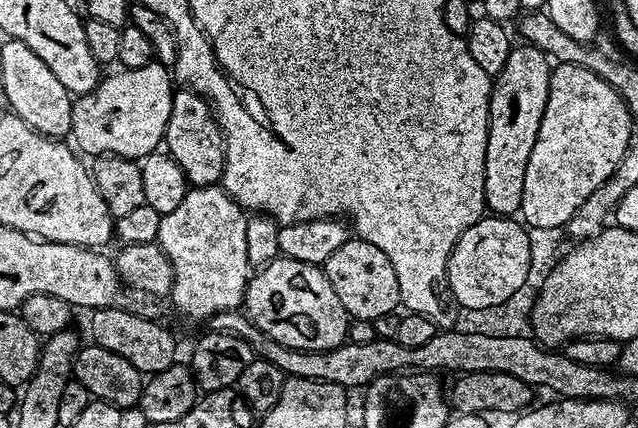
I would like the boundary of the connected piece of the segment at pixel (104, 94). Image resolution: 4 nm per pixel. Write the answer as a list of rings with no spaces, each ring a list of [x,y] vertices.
[[[156,61],[145,64],[145,68],[120,69],[118,73],[106,75],[95,89],[74,99],[69,134],[79,138],[78,149],[84,155],[116,154],[141,160],[146,154],[156,153],[163,142],[176,92],[173,74]]]

